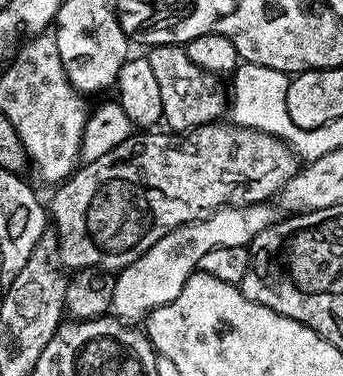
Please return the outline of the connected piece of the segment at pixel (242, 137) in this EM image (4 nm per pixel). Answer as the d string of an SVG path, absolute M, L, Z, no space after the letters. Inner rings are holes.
M210 124L178 136L173 132L135 132L119 148L111 148L107 156L80 165L58 185L49 203L49 216L55 224L55 244L60 265L70 270L103 270L119 272L151 244L159 244L163 236L183 224L197 222L223 206L244 206L254 202L268 203L269 197L281 190L297 175L299 159L292 148L279 138L258 130L248 130L232 124Z

